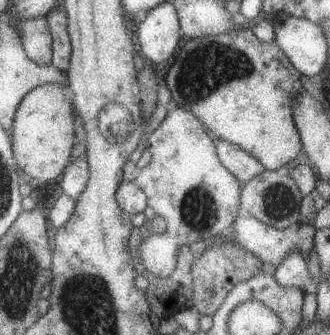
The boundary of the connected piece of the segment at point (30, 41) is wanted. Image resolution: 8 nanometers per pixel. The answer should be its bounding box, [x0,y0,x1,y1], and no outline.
[17,17,52,65]

